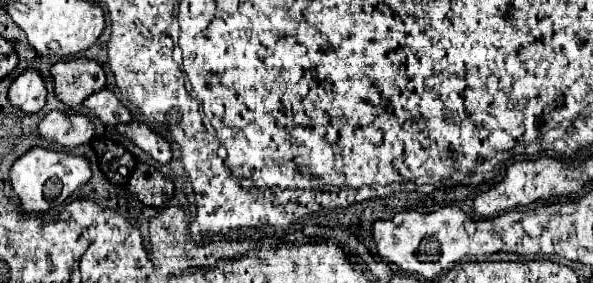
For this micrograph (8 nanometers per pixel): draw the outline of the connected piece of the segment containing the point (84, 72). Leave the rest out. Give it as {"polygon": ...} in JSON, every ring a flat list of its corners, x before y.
{"polygon":[[88,58,58,62,52,66,52,76,56,84,56,98,68,106,82,104,90,94,100,92,106,84,102,66]]}

